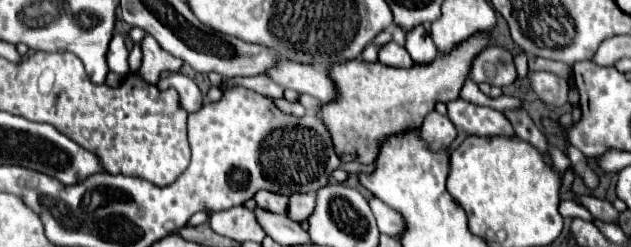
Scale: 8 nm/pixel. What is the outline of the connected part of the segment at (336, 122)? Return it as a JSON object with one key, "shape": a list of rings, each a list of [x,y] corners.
{"shape":[[[470,40],[470,44],[462,44],[462,48],[458,48],[454,56],[446,56],[446,60],[442,60],[442,56],[436,56],[436,60],[428,66],[416,64],[408,70],[386,68],[376,62],[368,64],[364,60],[332,64],[328,68],[328,76],[334,82],[338,96],[332,102],[324,104],[322,110],[318,110],[318,118],[330,132],[334,150],[340,160],[372,164],[378,154],[382,136],[386,138],[390,134],[420,128],[424,116],[434,110],[436,102],[450,102],[458,98],[458,92],[468,78],[474,56],[486,44],[488,40]]]}

